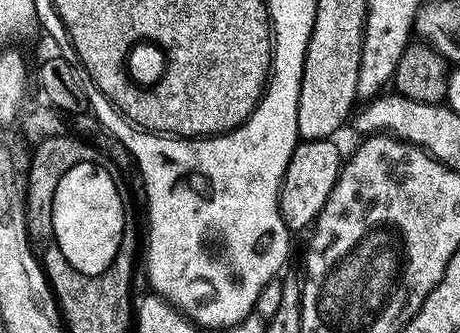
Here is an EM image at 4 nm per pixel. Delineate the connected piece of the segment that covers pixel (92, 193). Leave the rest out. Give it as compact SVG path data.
M94 162L78 163L76 167L70 168L70 171L66 171L66 175L62 175L62 180L58 182L58 191L54 191L52 225L56 245L62 249L62 254L72 267L88 276L96 276L110 267L111 261L118 255L126 226L124 201L120 198L120 189L116 186L111 171L104 168L103 164Z

